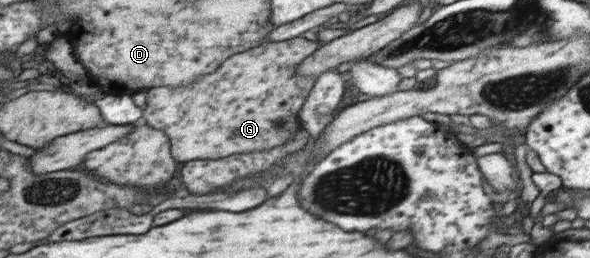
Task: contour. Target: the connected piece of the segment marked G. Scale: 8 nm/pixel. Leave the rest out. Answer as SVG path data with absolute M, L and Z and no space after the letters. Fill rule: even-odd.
M310 35L262 43L228 58L219 66L216 75L208 73L200 83L149 88L142 121L166 132L176 159L182 162L224 159L282 145L298 128L304 128L299 115L317 79L299 75L298 67L304 58L319 49L320 44ZM228 85L236 89L236 93L230 93Z

